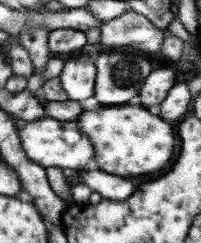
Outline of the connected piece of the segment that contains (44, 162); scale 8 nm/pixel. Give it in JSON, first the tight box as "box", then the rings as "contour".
{"box":[19,117,96,170],"contour":[[[50,117],[32,122],[24,122],[19,131],[22,147],[32,161],[48,168],[55,166],[73,170],[92,170],[95,166],[96,149],[88,135],[84,134],[78,121],[64,122]]]}

